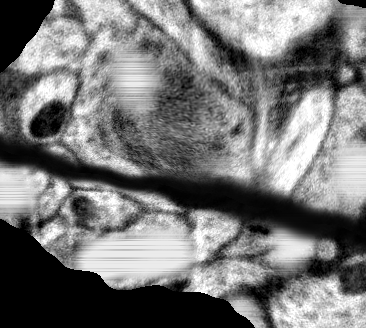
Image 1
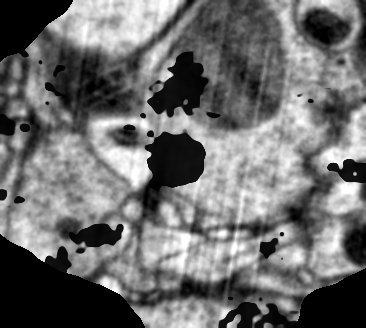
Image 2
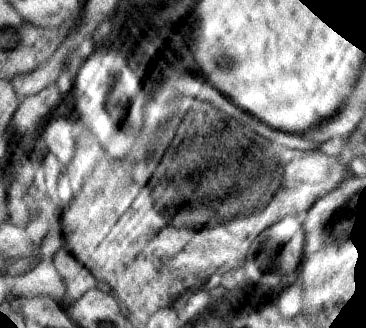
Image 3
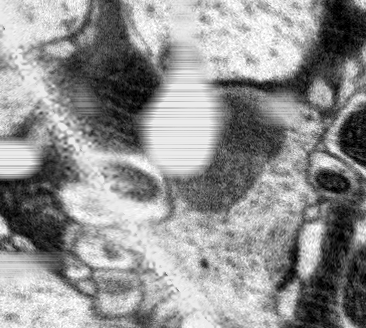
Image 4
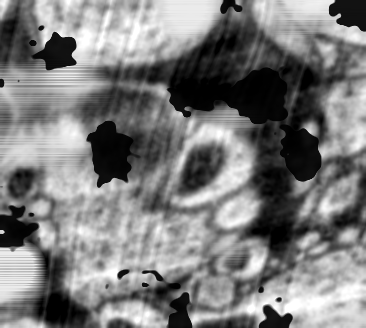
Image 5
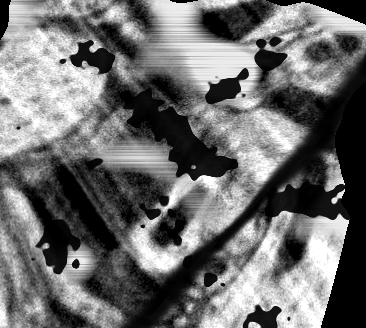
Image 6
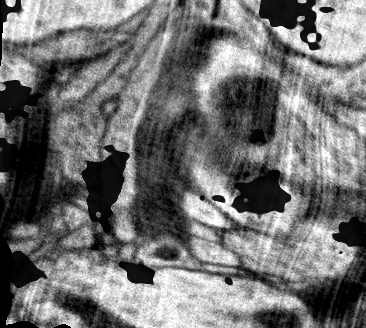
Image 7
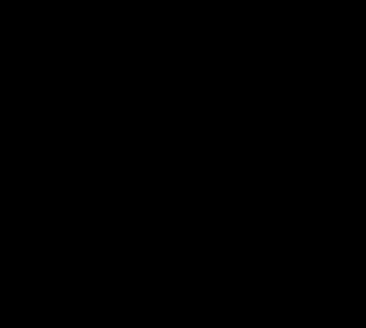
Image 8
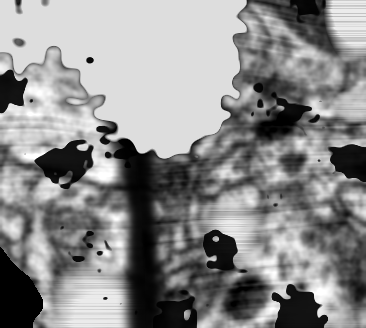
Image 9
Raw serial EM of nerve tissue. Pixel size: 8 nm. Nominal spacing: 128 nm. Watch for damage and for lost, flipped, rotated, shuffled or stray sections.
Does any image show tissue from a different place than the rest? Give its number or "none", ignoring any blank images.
9

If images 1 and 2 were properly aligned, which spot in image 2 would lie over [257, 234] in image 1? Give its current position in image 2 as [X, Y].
[223, 275]

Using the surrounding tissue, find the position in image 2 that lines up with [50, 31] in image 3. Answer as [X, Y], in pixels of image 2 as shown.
[70, 195]

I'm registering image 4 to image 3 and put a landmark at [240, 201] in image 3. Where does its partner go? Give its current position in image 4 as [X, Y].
[260, 144]

